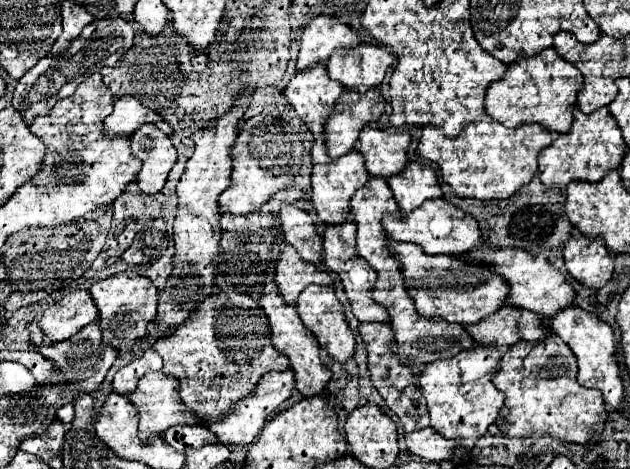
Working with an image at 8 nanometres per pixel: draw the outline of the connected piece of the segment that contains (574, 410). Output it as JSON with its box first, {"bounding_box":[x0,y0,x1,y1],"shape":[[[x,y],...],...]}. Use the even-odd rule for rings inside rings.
{"bounding_box":[495,335,605,445],"shape":[[[557,335],[541,341],[541,363],[533,355],[535,343],[517,343],[501,359],[495,387],[505,393],[505,403],[497,417],[497,427],[509,437],[553,437],[565,443],[585,445],[599,441],[605,427],[605,403],[597,389],[585,389],[577,381],[577,361],[569,345]]]}

